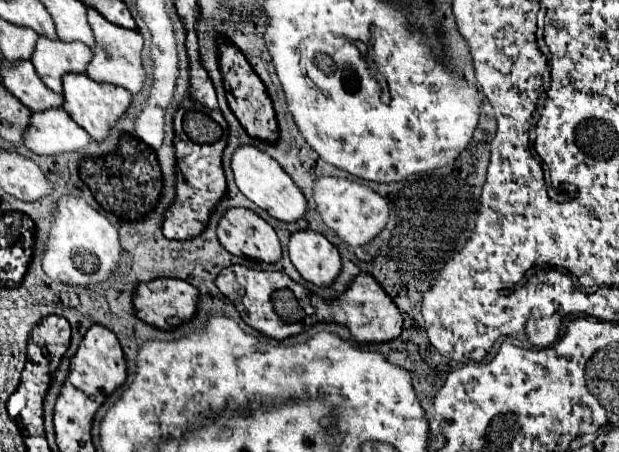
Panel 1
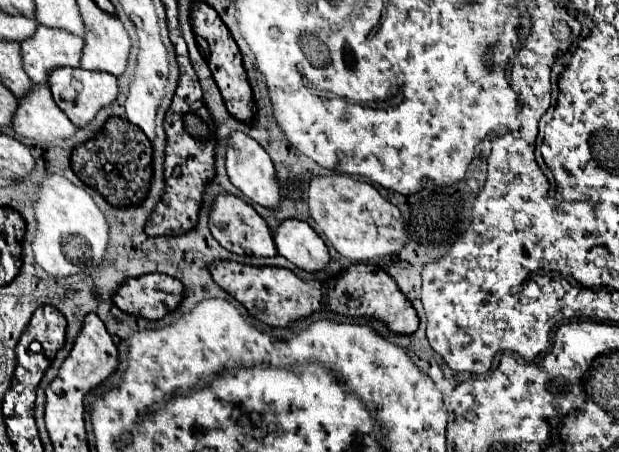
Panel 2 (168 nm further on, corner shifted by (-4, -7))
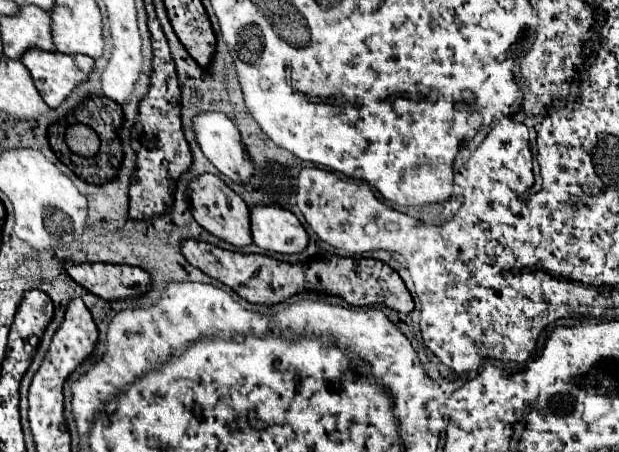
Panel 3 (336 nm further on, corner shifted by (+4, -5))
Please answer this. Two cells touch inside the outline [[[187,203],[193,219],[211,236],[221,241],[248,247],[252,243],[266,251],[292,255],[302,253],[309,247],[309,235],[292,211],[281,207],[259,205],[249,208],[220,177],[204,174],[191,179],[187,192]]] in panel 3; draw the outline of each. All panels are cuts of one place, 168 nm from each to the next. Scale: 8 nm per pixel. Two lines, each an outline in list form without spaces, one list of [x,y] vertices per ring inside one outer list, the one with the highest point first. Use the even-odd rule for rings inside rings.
[[[204,174],[191,179],[187,203],[189,203],[193,219],[211,236],[236,247],[248,247],[254,243],[251,233],[250,208],[220,177]]]
[[[259,205],[250,208],[254,244],[266,251],[292,255],[309,247],[309,235],[292,211]]]

